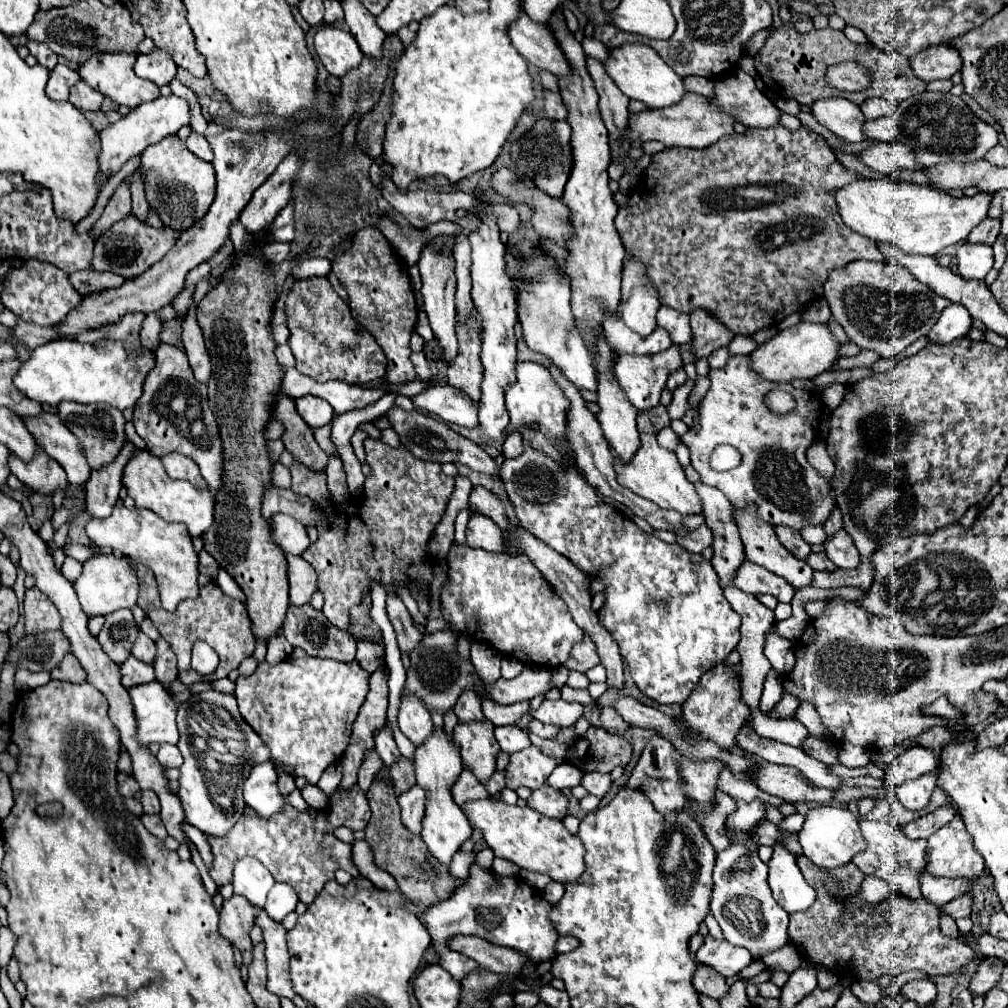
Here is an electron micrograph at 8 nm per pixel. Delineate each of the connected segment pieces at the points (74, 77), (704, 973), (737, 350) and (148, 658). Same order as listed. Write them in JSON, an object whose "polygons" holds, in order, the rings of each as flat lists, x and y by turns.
{"polygons":[[[58,64,58,66,52,70,50,80,48,80,48,86,46,86,48,98,52,98,52,100,68,100,70,88,72,88,78,80,80,80,80,76,78,76,76,70,70,70,68,66]],[[698,964,696,968,692,984,698,990,698,994,710,996,714,1000,722,1000,730,992,730,986,726,984,726,980,716,970,710,970,708,966,702,966,702,964]],[[734,338,730,344,728,344,728,352,730,354,750,354,758,344,752,340,752,338]],[[140,632,140,634,138,634,138,640,136,640,136,644,134,644,132,656,138,658,140,662,152,664,152,662,154,662,154,656,156,656,156,644,154,644,144,632]]]}

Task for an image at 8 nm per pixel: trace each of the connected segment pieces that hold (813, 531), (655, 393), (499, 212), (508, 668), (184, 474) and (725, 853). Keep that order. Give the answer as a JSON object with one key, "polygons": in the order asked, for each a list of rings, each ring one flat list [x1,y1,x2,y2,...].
{"polygons":[[[806,526,800,534,802,534,802,538,804,538,806,542,824,542,824,540,826,540,824,526]],[[676,346,658,352,654,356,630,356,630,354,622,354,616,358,614,362,614,376,618,380,618,384,622,386,622,390,626,392,628,400,640,410,650,410,654,406,658,406,660,402,660,392,666,388,666,378,668,374,672,374,674,370,678,370,682,366,682,358,680,358,680,350]],[[496,204,496,206,488,206,488,210,496,216,498,226,502,232,514,232,518,228,518,212,512,204]],[[504,656,502,658,502,678,510,680,510,678,516,678,520,672,522,672,522,662,518,662,516,658,508,658]],[[166,454,166,458,162,458,162,462,164,462,164,468,170,478,188,480,190,484,198,486,198,490,208,488,200,470,198,470,198,464,192,458,186,458,184,454]],[[730,844,716,854,714,892,710,902,712,914,720,924,724,938,748,948,754,958,782,948,788,942,788,912,784,912,772,898,766,876,768,866,758,858,758,848,754,846]]]}

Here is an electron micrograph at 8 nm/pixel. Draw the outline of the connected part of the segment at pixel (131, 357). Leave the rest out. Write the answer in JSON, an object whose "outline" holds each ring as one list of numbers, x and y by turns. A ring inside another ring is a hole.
{"outline":[[104,338,100,344,80,344,52,340,30,352,30,358,22,362,14,386,40,404,58,406,62,400,74,400,82,404,106,402,118,410,132,408,142,394,146,374,156,364,154,352,142,348,128,352,120,340]]}

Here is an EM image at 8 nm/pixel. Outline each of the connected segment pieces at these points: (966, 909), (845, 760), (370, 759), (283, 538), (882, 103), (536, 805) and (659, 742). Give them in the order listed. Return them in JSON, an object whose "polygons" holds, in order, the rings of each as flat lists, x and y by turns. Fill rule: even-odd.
{"polygons":[[[964,894,964,896,958,896,954,898,952,902,948,902,944,908,940,908,944,914,952,916,954,920,958,918,964,918,970,914,970,906,972,906,972,896,970,894]],[[842,744,840,752,838,752,838,760,840,760,840,764,844,764,848,768,860,768,870,762,870,752,862,750,862,746]],[[368,750,366,754,364,754,364,762,362,762,362,766,360,766,360,770,358,770,358,786,366,792,368,788,370,788,370,784,374,782,374,776,376,776,376,772,380,770,380,766,382,766,382,760,378,758,378,754,374,752,374,750]],[[274,514,272,528,274,528,274,532,272,532,274,542,280,544,280,548,288,554,300,556,310,546,310,538,308,538,306,528,298,520,294,520,292,516]],[[868,98,862,106,860,106,862,114,866,120,876,120,880,116,890,116,896,110,894,102,888,102,884,98]],[[544,784,542,788,532,792,532,796,528,798,528,806,542,812,542,814,546,814,546,816,550,816,550,818,560,820,560,818,566,816,568,798,562,792,558,792,554,788,550,788,548,784]],[[652,736,648,740,648,744,642,750,642,756,632,772,632,776,628,778,628,786,634,790,640,790,642,794,646,794,656,810,660,810,662,814,672,812,676,808,682,808,682,802,686,802,684,796,684,788,682,788,682,776,680,776,680,758,674,752,674,746,662,738,662,736]]]}

